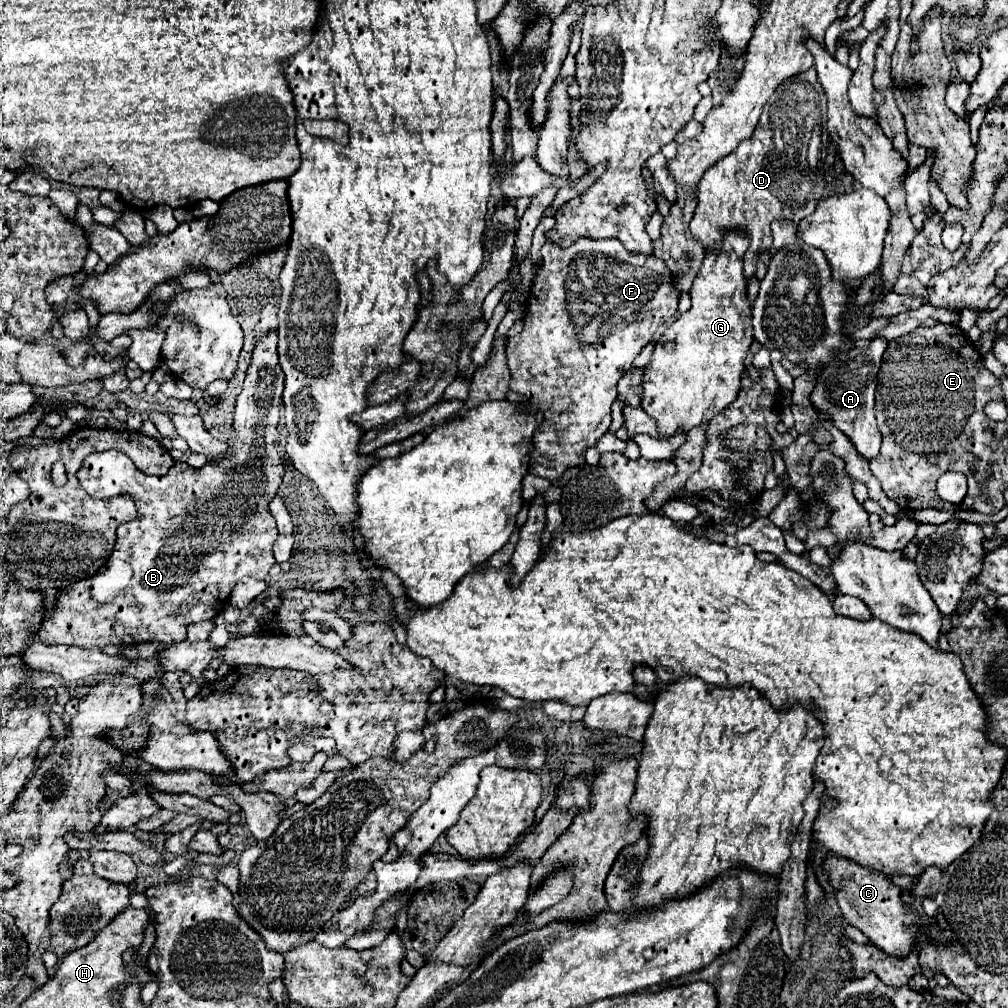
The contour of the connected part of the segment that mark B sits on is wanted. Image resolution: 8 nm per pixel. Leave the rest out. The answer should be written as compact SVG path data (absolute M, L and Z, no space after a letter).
M270 332L254 346L242 392L236 396L234 436L224 458L208 462L208 466L200 470L190 468L186 462L178 462L166 476L146 476L138 472L134 462L118 450L96 452L84 458L84 464L76 474L80 486L90 496L116 496L116 492L128 492L138 508L138 518L118 526L118 540L104 568L90 578L68 584L68 588L58 592L52 616L44 618L44 624L40 624L32 640L100 648L108 644L130 646L150 640L164 644L180 642L186 640L186 628L190 624L212 620L224 610L228 596L240 578L252 576L264 580L268 576L276 563L273 546L278 538L278 528L268 510L268 502L272 496L276 496L284 476L278 432L284 372L278 364L276 342L276 332Z

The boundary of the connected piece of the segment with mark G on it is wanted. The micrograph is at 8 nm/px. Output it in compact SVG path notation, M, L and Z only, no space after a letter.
M734 230L722 238L720 252L704 256L690 288L692 308L664 332L644 368L640 408L654 418L658 434L664 438L708 424L740 392L744 356L752 344L752 310L742 274L748 242L744 232Z

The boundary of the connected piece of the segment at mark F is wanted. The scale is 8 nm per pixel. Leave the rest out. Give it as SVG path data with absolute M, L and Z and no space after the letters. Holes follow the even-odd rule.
M580 238L574 246L562 250L552 242L546 242L542 246L542 266L536 270L534 282L532 282L532 294L528 296L528 306L526 306L526 314L524 314L524 330L520 334L516 334L514 338L508 338L506 342L506 362L508 362L508 370L510 370L510 388L518 394L524 394L530 402L530 410L532 412L542 412L544 420L542 424L536 428L534 436L532 436L532 446L534 450L530 452L530 472L536 476L542 476L546 480L552 482L552 486L560 486L560 478L568 468L576 468L576 466L584 466L584 452L590 446L596 446L598 438L604 436L610 428L612 416L610 416L610 406L616 400L618 392L618 380L632 368L632 360L640 354L640 350L652 340L652 336L658 332L658 328L662 324L666 324L678 310L678 298L680 292L672 282L672 272L666 268L664 260L656 258L656 256L648 256L648 254L638 254L638 252L630 252L626 250L620 240L590 240L590 238ZM590 280L598 280L598 286L592 286Z

